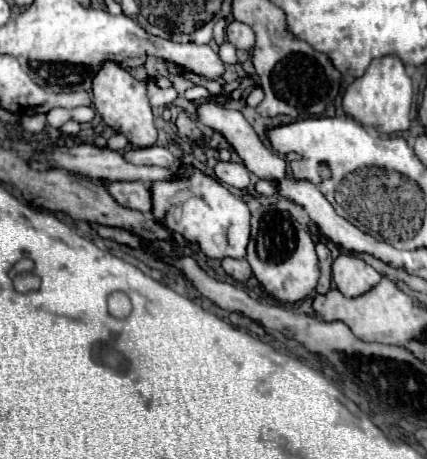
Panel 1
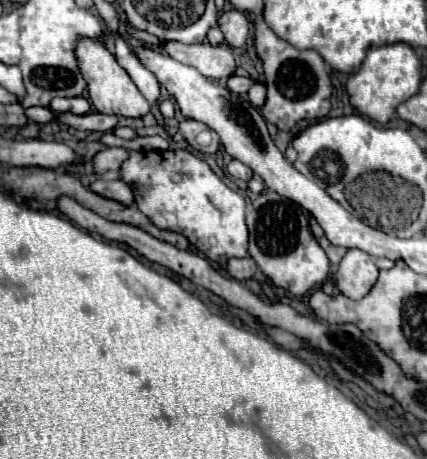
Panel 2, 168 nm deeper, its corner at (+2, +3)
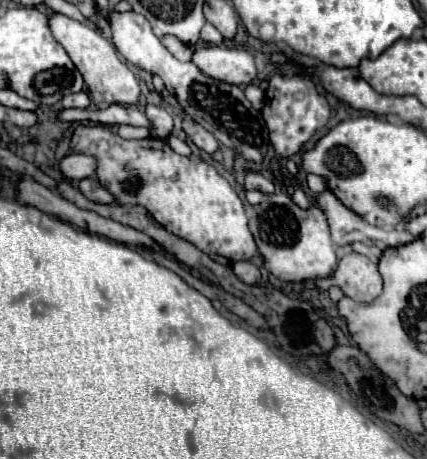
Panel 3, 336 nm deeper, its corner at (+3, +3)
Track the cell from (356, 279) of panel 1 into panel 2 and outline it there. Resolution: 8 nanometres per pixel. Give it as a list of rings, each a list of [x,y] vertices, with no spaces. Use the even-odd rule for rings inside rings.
[[[348,250],[336,270],[336,288],[352,298],[364,298],[378,278],[378,268],[372,258],[362,250]]]

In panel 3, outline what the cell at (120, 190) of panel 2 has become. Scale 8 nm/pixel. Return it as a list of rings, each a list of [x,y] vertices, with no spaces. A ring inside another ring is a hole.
[[[95,176],[83,178],[83,180],[79,182],[79,190],[81,190],[81,194],[83,194],[85,198],[89,198],[91,202],[97,202],[97,204],[111,204],[111,202],[115,202],[113,196],[99,186],[99,182],[97,182]]]

